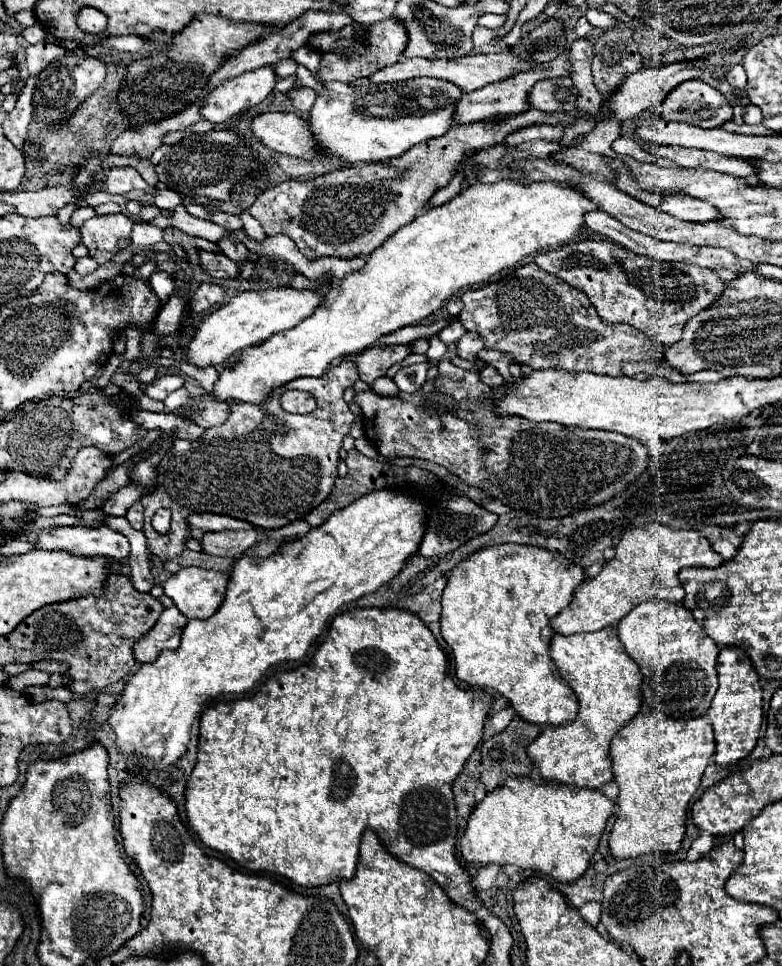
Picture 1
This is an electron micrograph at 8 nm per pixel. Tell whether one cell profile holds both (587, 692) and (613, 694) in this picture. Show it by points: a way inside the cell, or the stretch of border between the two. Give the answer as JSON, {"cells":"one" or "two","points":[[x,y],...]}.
{"cells":"one","points":[[598,704]]}

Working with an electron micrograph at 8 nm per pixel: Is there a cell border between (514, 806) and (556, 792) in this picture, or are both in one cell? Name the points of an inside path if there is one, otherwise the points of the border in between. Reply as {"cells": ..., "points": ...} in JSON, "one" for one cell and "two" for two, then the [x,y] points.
{"cells":"one","points":[[536,802]]}

